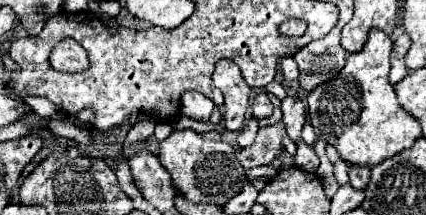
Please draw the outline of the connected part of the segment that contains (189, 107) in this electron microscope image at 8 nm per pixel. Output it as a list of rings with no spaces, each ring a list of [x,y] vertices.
[[[187,91],[181,95],[181,113],[195,119],[195,121],[207,123],[213,109],[215,109],[213,101],[197,91]]]

